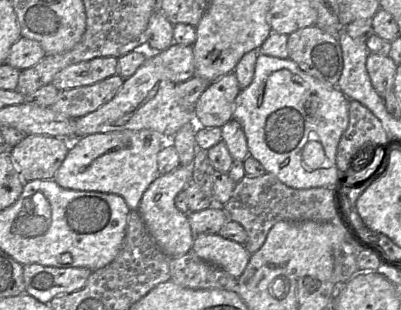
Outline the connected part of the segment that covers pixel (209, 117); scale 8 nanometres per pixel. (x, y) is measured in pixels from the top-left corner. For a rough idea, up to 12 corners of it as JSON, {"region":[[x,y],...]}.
{"region":[[233,73],[211,83],[194,104],[198,126],[232,119],[240,91]]}

